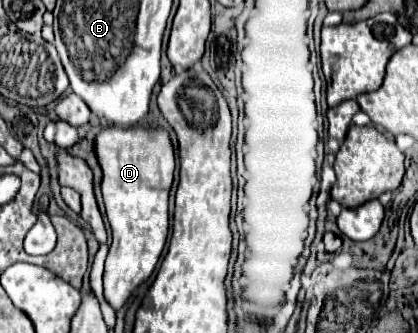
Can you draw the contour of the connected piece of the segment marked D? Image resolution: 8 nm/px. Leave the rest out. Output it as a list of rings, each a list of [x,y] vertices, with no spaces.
[[[107,125],[107,129],[103,129],[97,135],[95,151],[103,169],[101,191],[103,191],[105,211],[111,223],[111,231],[113,231],[113,243],[111,243],[111,249],[105,261],[105,273],[103,273],[103,295],[105,295],[105,301],[111,305],[111,309],[119,311],[129,301],[133,291],[151,277],[159,261],[159,255],[163,251],[163,245],[169,233],[167,199],[169,199],[171,183],[173,183],[175,157],[173,157],[173,149],[171,149],[171,141],[167,133],[163,131],[151,133],[151,131],[143,131],[141,127],[125,129],[125,127],[115,127],[115,125]]]

